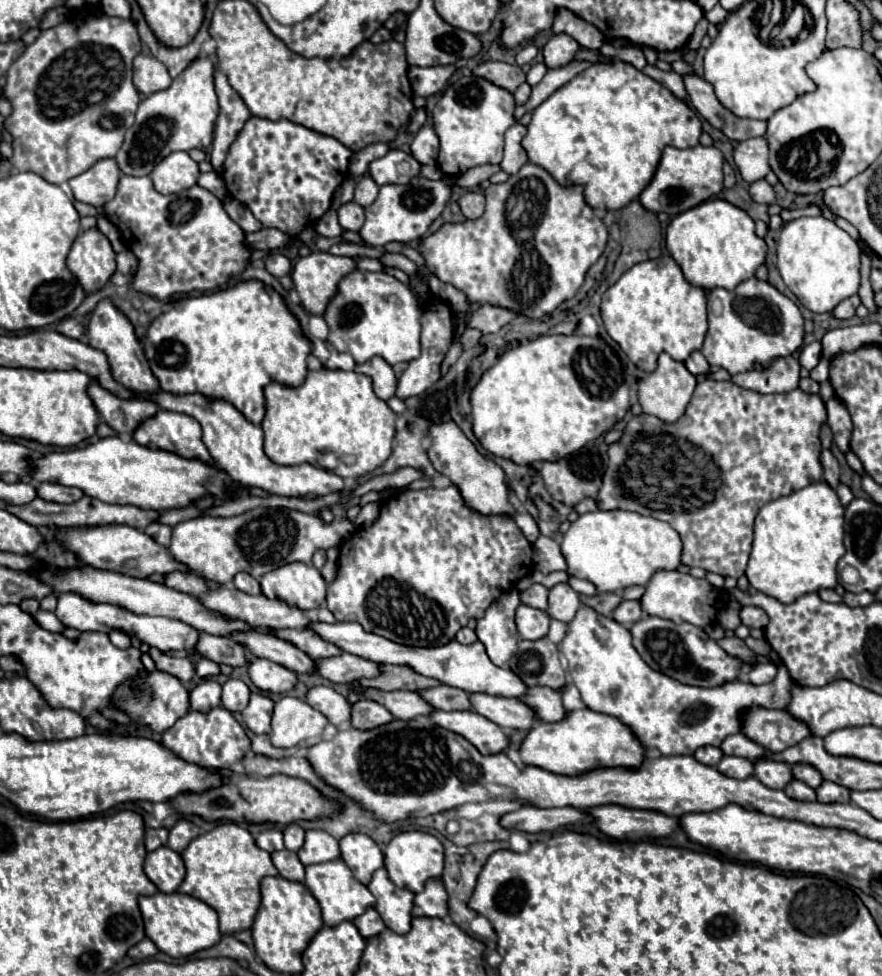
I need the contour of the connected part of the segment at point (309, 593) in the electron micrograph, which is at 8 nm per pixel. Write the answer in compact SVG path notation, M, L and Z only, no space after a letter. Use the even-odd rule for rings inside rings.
M291 562L263 574L261 592L269 600L285 600L293 608L313 610L325 604L327 582L317 568L303 562Z

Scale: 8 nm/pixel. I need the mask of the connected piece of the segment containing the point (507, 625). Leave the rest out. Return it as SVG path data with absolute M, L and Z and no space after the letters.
M511 590L505 592L491 608L487 608L485 616L477 622L477 636L487 648L489 658L499 664L507 666L509 658L517 652L519 634L515 628L515 610L519 606L519 592Z

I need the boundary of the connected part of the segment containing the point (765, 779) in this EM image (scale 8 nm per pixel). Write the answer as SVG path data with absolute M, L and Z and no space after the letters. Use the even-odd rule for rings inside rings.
M759 760L755 762L755 778L763 782L767 788L783 790L791 780L791 768L787 764L779 764L773 760Z

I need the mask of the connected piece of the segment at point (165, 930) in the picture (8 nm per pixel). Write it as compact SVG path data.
M157 892L153 896L139 896L139 906L141 906L147 938L151 938L161 952L173 958L191 956L199 950L211 948L221 940L217 912L199 898L179 894L179 892L173 894Z

